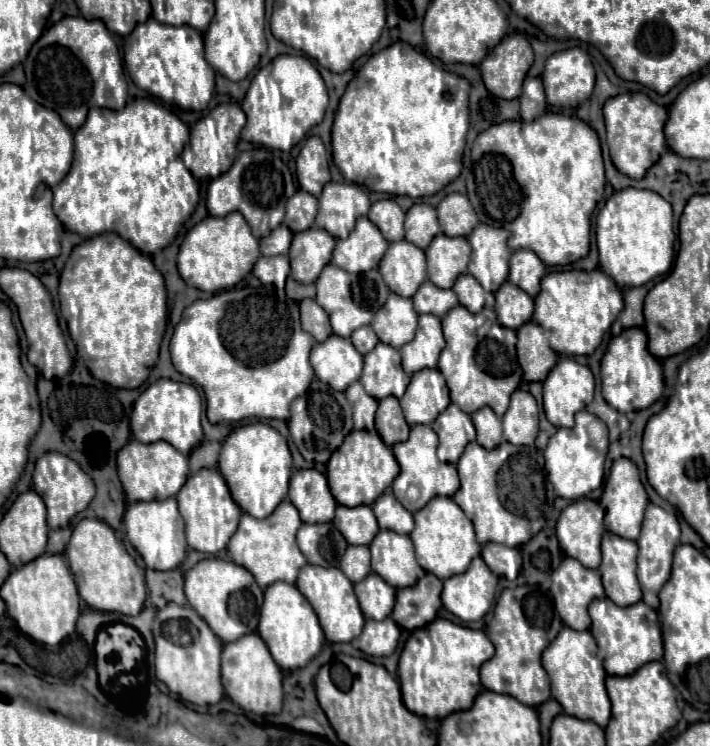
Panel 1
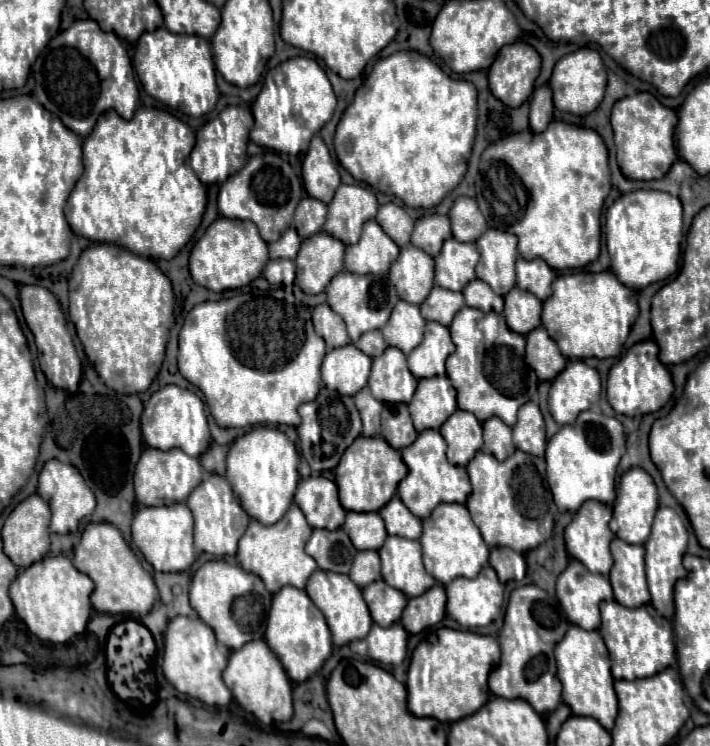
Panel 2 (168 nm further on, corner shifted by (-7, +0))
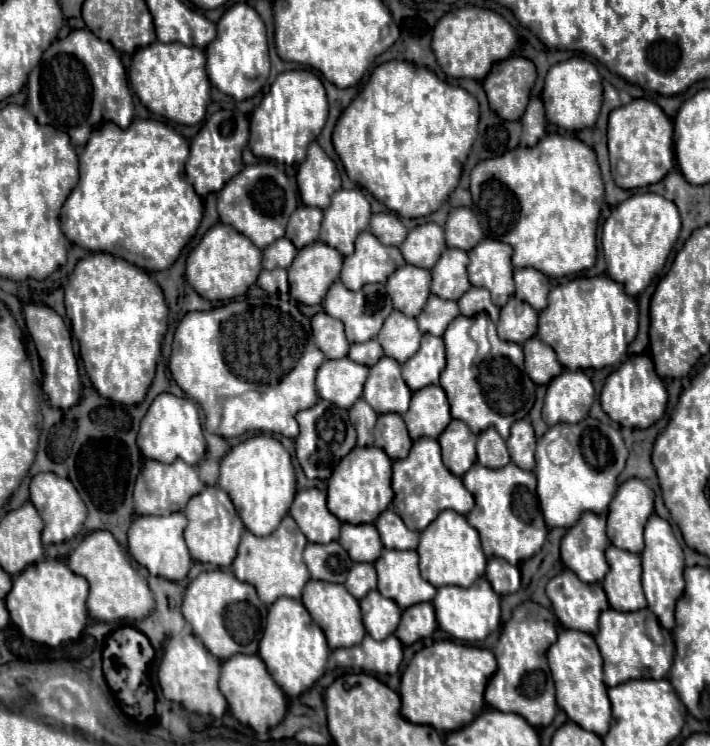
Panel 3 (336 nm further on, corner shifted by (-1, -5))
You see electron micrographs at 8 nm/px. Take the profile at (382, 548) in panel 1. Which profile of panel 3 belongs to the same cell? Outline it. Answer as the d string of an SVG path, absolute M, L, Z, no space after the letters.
M384 548L374 566L378 572L378 592L398 602L400 608L414 606L414 602L432 602L436 588L422 580L416 550Z

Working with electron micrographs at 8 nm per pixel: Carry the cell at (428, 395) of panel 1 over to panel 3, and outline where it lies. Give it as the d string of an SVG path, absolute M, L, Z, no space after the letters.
M424 386L414 392L410 410L404 414L410 438L436 438L452 420L446 392L440 386Z

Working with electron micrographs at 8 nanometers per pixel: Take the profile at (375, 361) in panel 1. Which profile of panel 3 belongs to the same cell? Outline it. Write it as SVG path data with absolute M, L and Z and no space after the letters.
M382 356L368 374L364 384L364 398L378 410L378 414L396 412L404 414L410 404L412 390L402 382L400 364L394 358Z

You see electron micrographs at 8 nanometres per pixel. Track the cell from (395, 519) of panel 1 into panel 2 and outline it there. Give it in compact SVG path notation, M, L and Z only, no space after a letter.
M398 495L384 505L384 509L378 511L380 517L386 523L386 531L390 535L406 537L406 539L418 539L420 537L420 519L408 511L408 507L400 501Z

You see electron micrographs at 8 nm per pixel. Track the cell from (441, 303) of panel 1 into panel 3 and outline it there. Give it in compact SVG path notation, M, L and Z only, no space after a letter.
M430 294L424 310L416 316L418 328L422 332L430 332L434 336L442 336L446 326L460 314L458 304L454 300L442 300L434 294Z

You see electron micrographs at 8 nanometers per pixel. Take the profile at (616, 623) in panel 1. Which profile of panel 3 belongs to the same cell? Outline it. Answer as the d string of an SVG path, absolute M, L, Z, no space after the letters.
M604 610L600 614L600 630L594 636L600 654L604 658L604 684L618 686L628 680L636 678L664 678L672 666L674 658L674 642L672 636L664 630L664 644L656 644L648 636L646 620L650 612L636 610L636 612L618 612L618 610Z

